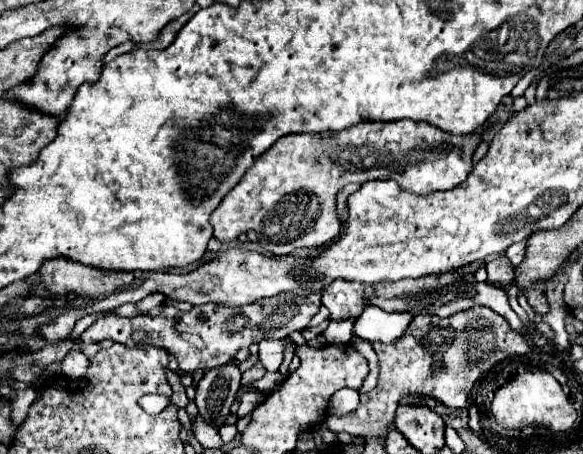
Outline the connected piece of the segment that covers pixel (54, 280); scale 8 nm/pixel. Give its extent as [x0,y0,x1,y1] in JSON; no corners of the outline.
[40,258,134,298]

